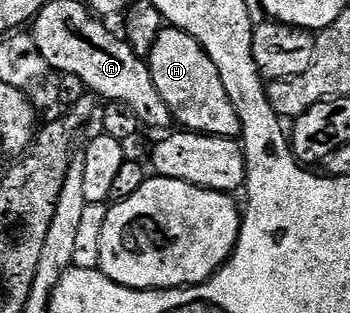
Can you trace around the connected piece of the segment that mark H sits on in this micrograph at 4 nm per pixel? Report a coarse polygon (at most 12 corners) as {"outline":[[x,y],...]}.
{"outline":[[164,27],[146,60],[177,126],[241,136],[198,39]]}

